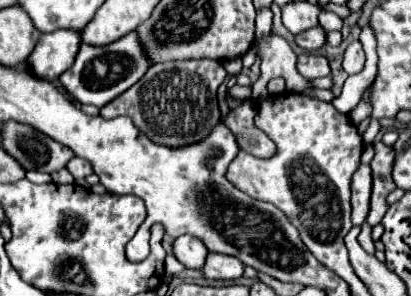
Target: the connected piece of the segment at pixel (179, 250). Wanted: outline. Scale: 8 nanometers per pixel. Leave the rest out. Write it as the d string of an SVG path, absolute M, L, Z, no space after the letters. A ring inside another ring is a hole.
M179 236L173 242L173 254L185 268L199 270L205 264L207 252L209 250L205 248L205 244L193 236Z

